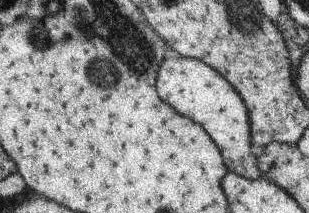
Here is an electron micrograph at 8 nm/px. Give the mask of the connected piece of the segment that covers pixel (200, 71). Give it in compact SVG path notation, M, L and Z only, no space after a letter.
M166 57L159 65L155 90L171 109L196 122L210 136L228 172L246 179L256 179L261 175L256 158L250 155L252 145L246 106L237 91L217 71L199 59Z

